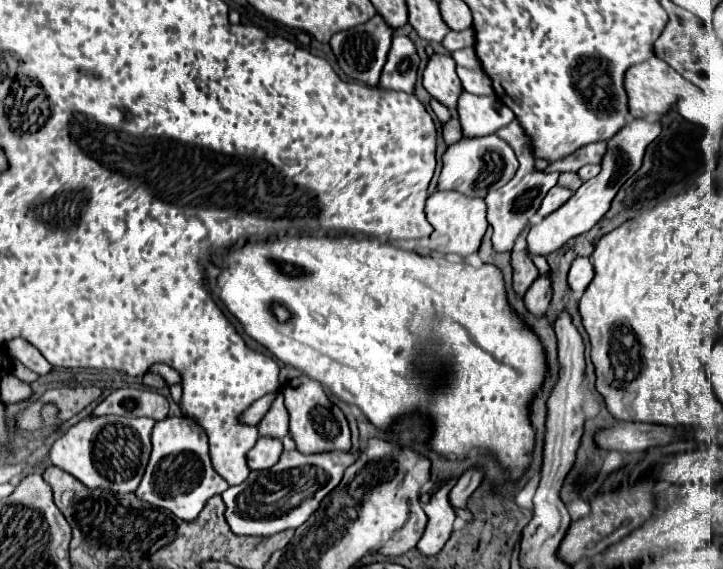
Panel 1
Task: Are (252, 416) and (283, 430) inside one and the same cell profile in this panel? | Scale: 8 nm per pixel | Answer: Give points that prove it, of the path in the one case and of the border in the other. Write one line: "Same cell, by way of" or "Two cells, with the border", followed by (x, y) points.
Two cells, with the border (257, 425), (263, 419), (263, 416), (265, 416), (267, 410), (269, 410), (269, 408), (271, 407), (271, 404), (275, 399), (276, 393)

